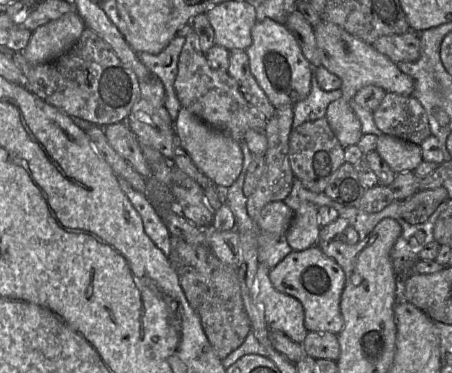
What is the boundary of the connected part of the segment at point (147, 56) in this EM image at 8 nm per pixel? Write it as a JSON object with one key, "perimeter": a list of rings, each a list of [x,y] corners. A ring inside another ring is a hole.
{"perimeter":[[[176,35],[159,54],[137,52],[140,60],[148,70],[161,80],[165,89],[163,107],[168,111],[172,122],[175,122],[181,109],[174,90],[174,81],[178,72],[179,55],[185,41],[186,36],[180,37]]]}

